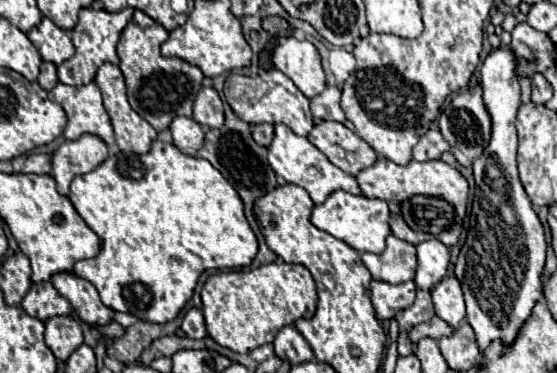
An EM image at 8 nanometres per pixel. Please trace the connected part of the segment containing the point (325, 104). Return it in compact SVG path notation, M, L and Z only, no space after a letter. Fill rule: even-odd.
M327 87L323 93L311 99L311 113L315 119L329 119L329 121L345 121L345 113L339 105L341 91L339 87Z

